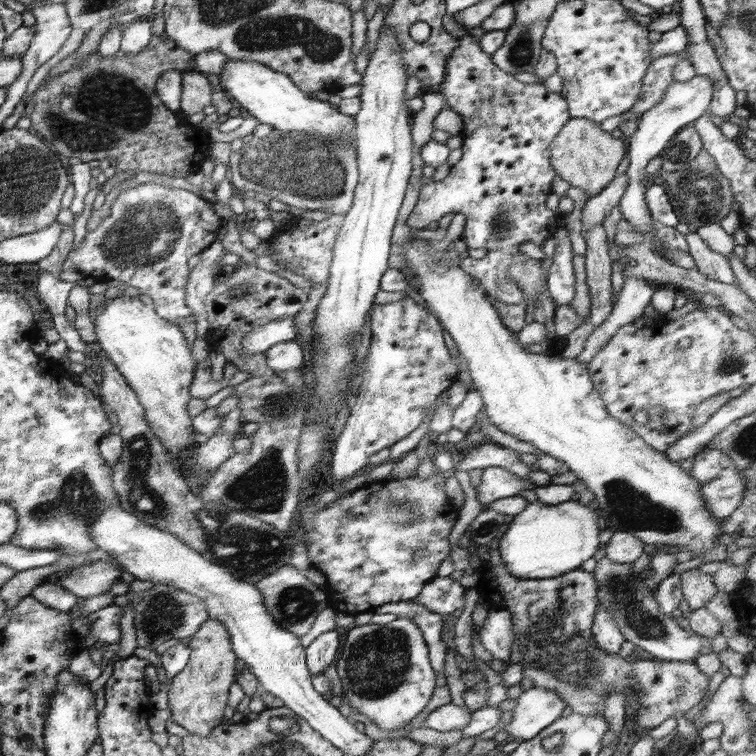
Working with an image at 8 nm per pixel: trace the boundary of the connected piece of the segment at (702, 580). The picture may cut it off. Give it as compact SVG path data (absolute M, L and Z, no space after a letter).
M686 570L680 574L680 577L681 592L692 610L704 610L706 602L712 600L714 594L718 592L714 578L700 570Z

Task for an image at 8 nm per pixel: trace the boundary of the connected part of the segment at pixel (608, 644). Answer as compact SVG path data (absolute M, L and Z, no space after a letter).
M599 608L595 615L594 625L592 626L592 635L596 639L596 645L606 653L619 654L621 646L627 640L624 639L616 619L611 612L607 612L609 608Z

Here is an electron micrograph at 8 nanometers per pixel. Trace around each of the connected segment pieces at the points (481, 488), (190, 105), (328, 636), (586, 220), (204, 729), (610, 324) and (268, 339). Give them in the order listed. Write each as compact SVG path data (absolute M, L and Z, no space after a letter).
M488 467L482 472L481 484L477 486L478 500L487 505L501 498L519 496L522 490L535 490L535 484L524 481L517 474L502 467Z
M198 71L182 73L182 97L180 113L185 116L202 112L204 106L212 104L212 86L206 76Z
M335 629L325 632L315 638L305 649L307 653L307 667L311 674L323 673L325 667L331 666L338 658L340 648L340 634Z
M626 173L620 174L601 193L593 195L582 208L582 236L586 238L586 229L594 224L604 222L604 218L610 214L610 210L620 203L628 189L629 179Z
M218 619L206 620L186 643L191 650L188 665L169 680L168 707L173 714L170 718L192 734L208 735L222 723L228 690L237 678L235 664L238 656L234 656L227 627Z
M626 277L608 320L604 320L604 324L596 327L589 335L582 352L577 356L578 361L590 363L622 326L643 317L644 308L651 303L655 289L653 283L640 277Z
M294 317L277 320L258 326L253 329L244 339L242 339L242 349L244 355L254 355L271 349L275 344L284 341L292 341L302 334L296 330Z

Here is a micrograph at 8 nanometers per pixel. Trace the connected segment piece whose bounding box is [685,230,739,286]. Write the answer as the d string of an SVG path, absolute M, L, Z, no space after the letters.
M691 230L685 238L689 244L690 256L694 258L694 262L698 267L698 272L708 276L710 280L718 280L718 282L724 282L724 284L739 286L727 257L714 252L702 240L696 230Z

